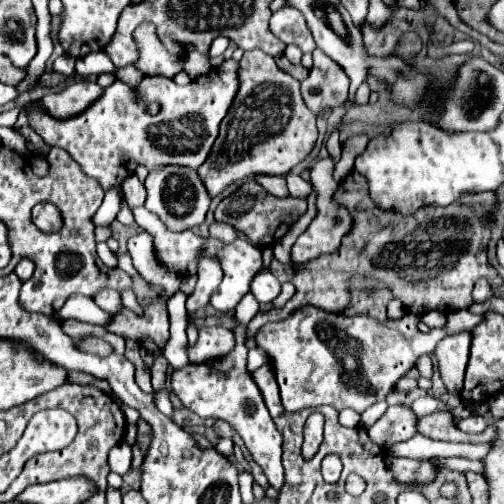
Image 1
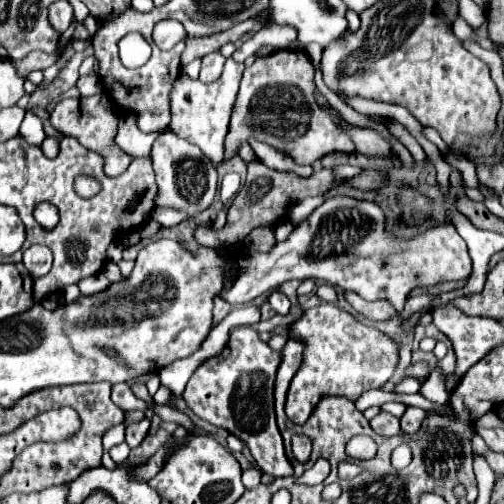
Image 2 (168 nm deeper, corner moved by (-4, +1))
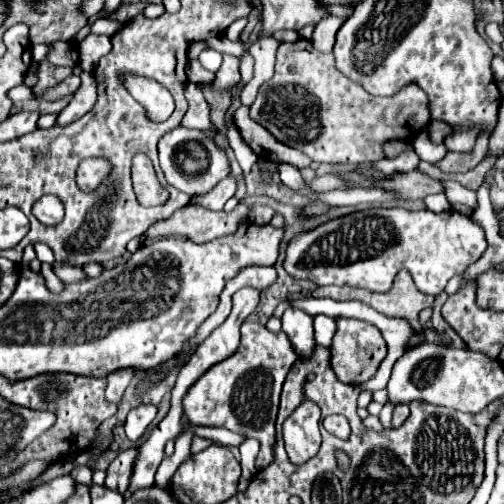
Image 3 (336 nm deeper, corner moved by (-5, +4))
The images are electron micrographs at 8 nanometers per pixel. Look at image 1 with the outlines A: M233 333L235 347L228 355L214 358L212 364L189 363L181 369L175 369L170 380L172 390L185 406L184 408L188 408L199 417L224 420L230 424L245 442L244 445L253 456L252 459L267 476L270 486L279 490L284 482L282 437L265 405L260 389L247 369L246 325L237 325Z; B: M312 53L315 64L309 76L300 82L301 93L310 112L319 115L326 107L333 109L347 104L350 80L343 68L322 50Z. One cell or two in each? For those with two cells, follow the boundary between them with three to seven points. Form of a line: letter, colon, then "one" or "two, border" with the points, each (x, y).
A: one
B: one

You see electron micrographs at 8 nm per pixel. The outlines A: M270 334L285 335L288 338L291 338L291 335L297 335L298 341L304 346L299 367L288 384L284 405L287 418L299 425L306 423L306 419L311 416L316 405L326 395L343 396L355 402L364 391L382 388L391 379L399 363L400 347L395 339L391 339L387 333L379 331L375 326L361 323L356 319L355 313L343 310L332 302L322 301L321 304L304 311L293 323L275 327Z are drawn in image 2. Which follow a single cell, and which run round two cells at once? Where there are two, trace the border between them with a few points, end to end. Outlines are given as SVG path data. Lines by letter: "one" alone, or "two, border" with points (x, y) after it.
A: one

